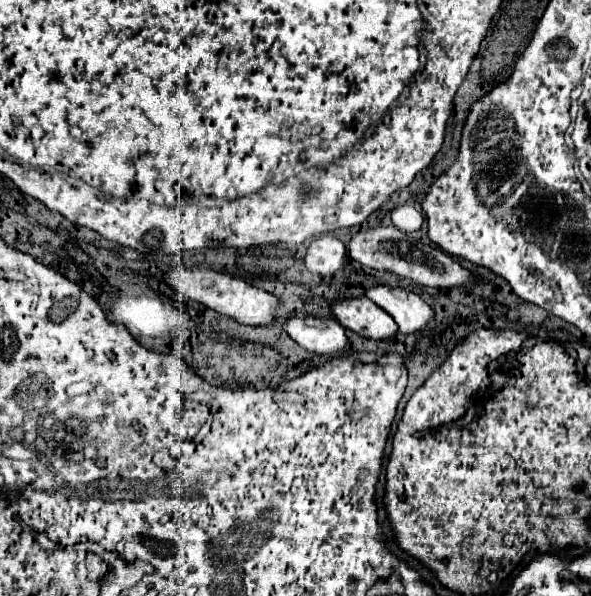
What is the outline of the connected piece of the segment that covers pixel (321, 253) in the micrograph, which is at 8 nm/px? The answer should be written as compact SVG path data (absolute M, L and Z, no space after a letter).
M336 237L314 239L304 257L306 269L322 277L336 275L346 265L346 261L348 261L346 245Z

